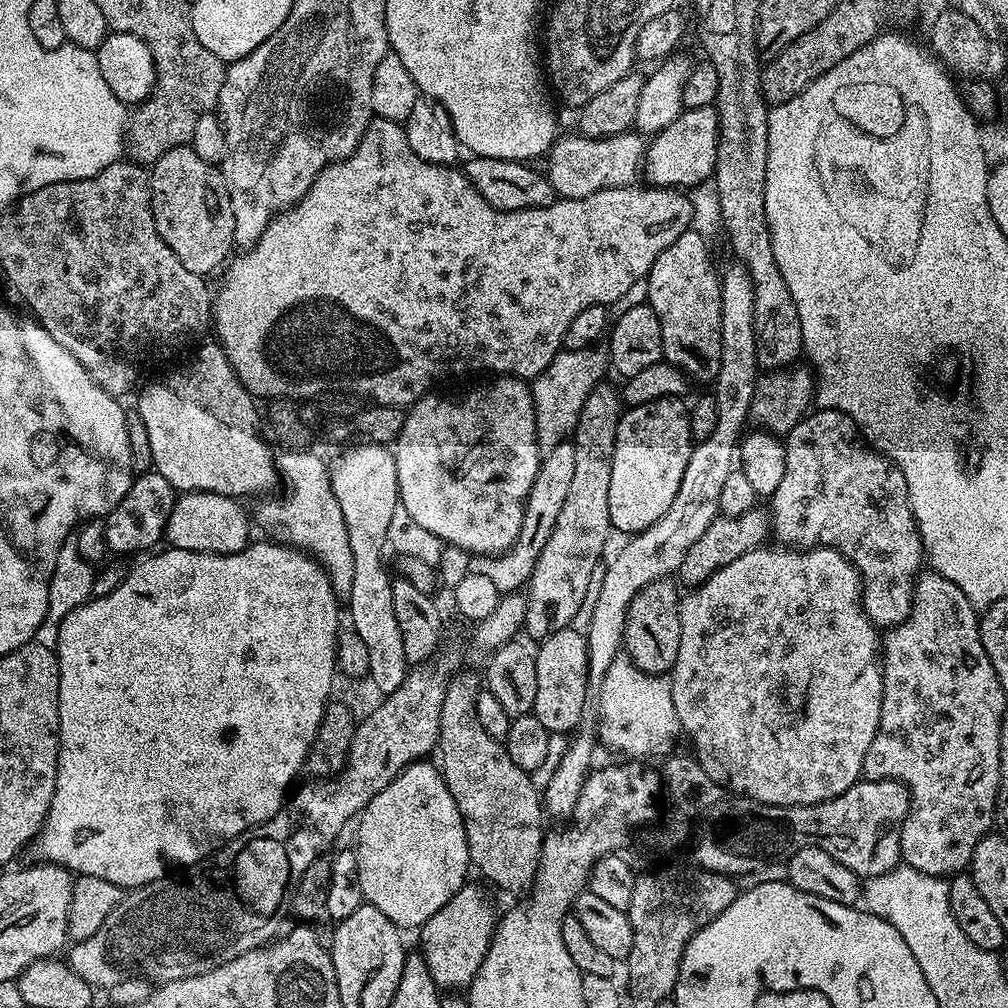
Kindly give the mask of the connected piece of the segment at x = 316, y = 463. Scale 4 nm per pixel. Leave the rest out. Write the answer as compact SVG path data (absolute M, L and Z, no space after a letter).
M284 450L281 451L280 456L275 457L276 467L278 469L279 479L282 481L282 488L284 484L284 500L268 500L272 498L264 498L259 501L260 505L256 508L256 516L254 512L254 520L261 524L264 528L269 528L273 532L275 539L280 542L287 542L289 545L295 546L309 554L311 554L316 561L324 568L325 574L330 578L330 586L336 591L337 597L346 598L350 594L350 582L354 582L354 554L350 552L350 534L346 534L346 518L342 518L342 508L338 506L338 498L334 498L334 490L332 483L328 477L329 465L324 464L324 460L320 456L315 456L312 450Z

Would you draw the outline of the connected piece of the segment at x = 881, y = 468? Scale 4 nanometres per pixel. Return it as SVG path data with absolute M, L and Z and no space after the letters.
M821 408L819 410L809 411L808 415L804 419L798 422L798 426L794 426L794 430L788 433L786 439L784 440L784 449L786 450L786 474L782 474L782 482L778 482L778 490L774 490L770 497L770 503L772 503L772 508L770 507L770 532L773 537L777 536L779 543L784 546L795 546L801 550L807 550L809 548L815 548L817 546L821 548L833 548L841 552L847 560L852 561L852 564L860 573L860 582L862 585L862 603L864 605L864 614L876 625L877 629L887 630L893 628L896 624L902 624L907 620L910 610L912 609L912 592L916 588L916 577L920 575L922 571L922 565L925 563L926 557L924 554L924 542L920 534L920 529L916 527L916 519L912 513L912 507L908 501L908 487L906 486L906 478L902 474L902 470L898 465L893 464L891 460L888 459L882 452L876 451L871 444L864 439L863 433L860 431L859 425L855 423L846 413L840 412L838 409L826 409Z

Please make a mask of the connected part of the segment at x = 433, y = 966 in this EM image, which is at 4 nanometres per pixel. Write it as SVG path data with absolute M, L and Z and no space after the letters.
M466 882L436 914L419 927L420 948L418 948L418 952L423 956L430 978L434 978L437 988L441 990L467 989L486 958L492 935L496 932L497 923L498 912L492 909L492 904L484 897L483 890L472 882Z

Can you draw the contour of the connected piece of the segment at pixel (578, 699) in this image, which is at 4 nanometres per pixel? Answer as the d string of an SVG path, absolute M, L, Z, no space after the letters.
M573 626L558 630L539 641L535 649L538 666L538 695L534 697L532 715L542 722L551 734L571 733L579 729L588 704L588 638Z

